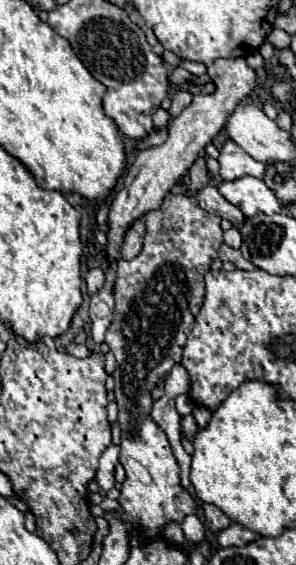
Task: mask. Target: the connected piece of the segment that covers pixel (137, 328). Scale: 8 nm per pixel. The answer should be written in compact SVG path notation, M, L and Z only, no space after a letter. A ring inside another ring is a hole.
M167 193L163 205L145 215L145 243L143 251L131 261L117 261L115 277L115 317L107 329L105 343L117 359L115 367L115 401L119 407L117 423L121 427L121 451L119 461L127 471L121 487L119 505L129 515L129 523L143 527L143 537L161 537L161 529L197 511L193 497L179 485L179 465L173 457L167 435L149 417L153 407L151 389L155 381L163 379L169 369L181 361L181 353L187 335L193 329L195 315L189 301L203 301L205 283L203 271L217 257L217 249L223 243L223 231L219 217L203 211L185 193ZM163 265L175 265L179 269L161 269ZM127 459L139 461L151 475L149 483L139 481L133 475Z

